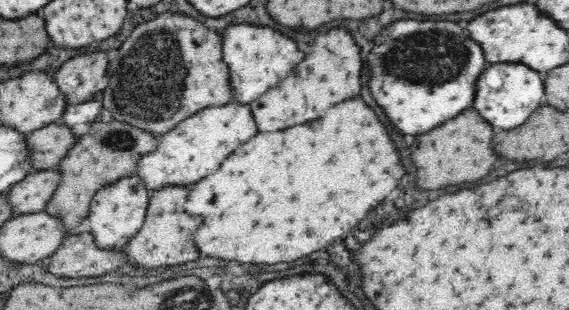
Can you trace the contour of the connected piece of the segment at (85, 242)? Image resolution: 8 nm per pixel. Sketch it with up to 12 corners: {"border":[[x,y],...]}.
{"border":[[91,231],[67,236],[48,270],[64,278],[102,276],[122,250],[97,248]]}

